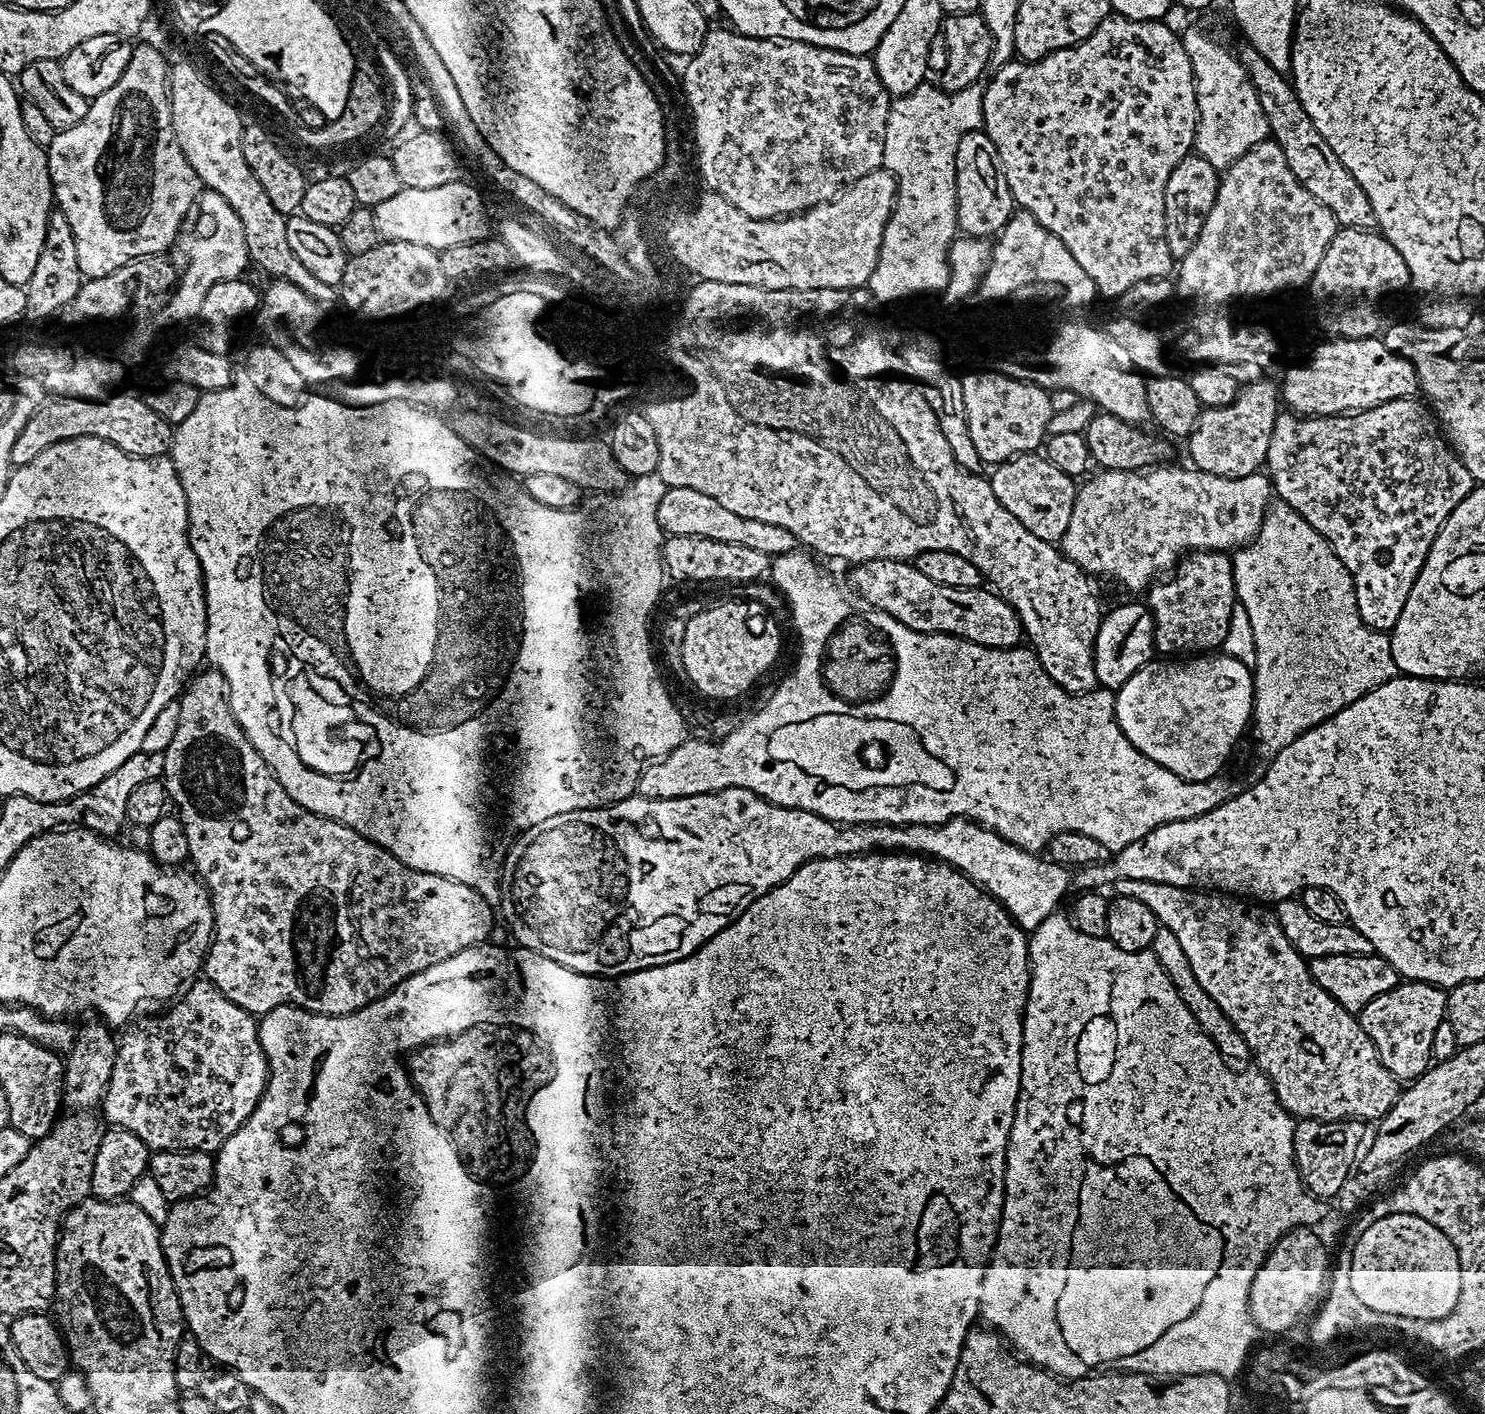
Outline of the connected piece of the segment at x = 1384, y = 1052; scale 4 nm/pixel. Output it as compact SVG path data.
M1409 980L1397 983L1388 992L1376 993L1364 1008L1359 1009L1358 1023L1360 1029L1370 1038L1370 1042L1374 1042L1376 1057L1384 1063L1386 1070L1390 1070L1390 1074L1397 1081L1412 1082L1430 1067L1434 1030L1438 1030L1438 1026L1445 1023L1447 1007L1445 989L1435 984L1423 984L1421 980Z

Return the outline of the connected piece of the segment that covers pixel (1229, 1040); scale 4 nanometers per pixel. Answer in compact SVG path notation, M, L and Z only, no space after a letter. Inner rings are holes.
M1157 927L1150 951L1158 958L1162 970L1166 970L1166 974L1170 978L1174 990L1178 992L1182 1002L1190 1010L1190 1014L1196 1020L1197 1026L1219 1048L1226 1066L1230 1066L1230 1070L1234 1070L1235 1072L1245 1071L1250 1064L1250 1053L1244 1044L1244 1039L1238 1034L1236 1028L1230 1022L1230 1018L1226 1018L1224 1011L1202 990L1202 986L1194 978L1194 970L1190 970L1190 961L1186 958L1186 954L1182 950L1182 945L1178 943L1178 938L1174 938L1174 934L1168 928Z

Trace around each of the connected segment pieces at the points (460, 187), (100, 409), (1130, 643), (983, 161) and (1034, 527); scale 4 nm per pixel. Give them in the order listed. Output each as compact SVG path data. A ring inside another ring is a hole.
M460 183L434 186L434 190L401 188L394 198L386 198L386 202L375 204L372 208L374 226L378 226L381 241L414 242L441 253L450 246L462 246L466 242L485 239L489 232L484 204L470 185Z
M108 394L99 400L65 400L63 398L52 398L40 405L26 426L17 434L16 440L12 443L11 460L13 465L19 466L34 462L42 450L54 446L58 442L66 442L83 436L93 436L108 440L114 446L118 446L124 452L132 456L146 456L149 458L160 458L172 447L173 425L160 417L143 398L137 396L116 396L120 394Z
M1144 602L1120 604L1113 612L1103 613L1094 646L1094 674L1099 687L1118 690L1142 666L1149 664L1156 646L1155 625L1156 623L1152 621L1152 613Z
M983 130L968 132L958 142L956 151L956 226L965 236L992 238L1007 224L1014 211L1012 191L1004 177L1004 169L996 153L994 142L990 142L988 133Z
M1025 454L1015 456L1013 460L1005 460L991 469L990 483L998 502L1034 534L1034 538L1042 538L1049 542L1060 542L1070 524L1071 511L1074 510L1077 481L1071 476L1062 474L1058 466L1054 466L1043 455Z

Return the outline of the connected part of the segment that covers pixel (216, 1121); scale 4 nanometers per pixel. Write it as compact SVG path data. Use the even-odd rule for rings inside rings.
M206 978L197 979L192 986L193 988L188 993L185 991L171 1005L173 1008L160 1021L152 1020L149 1024L144 1024L141 1028L136 1028L133 1032L126 1033L124 1041L122 1039L119 1041L116 1049L114 1070L110 1074L110 1082L104 1092L102 1101L103 1119L107 1123L109 1120L109 1125L112 1128L124 1128L125 1131L134 1133L148 1149L157 1152L183 1150L185 1152L215 1153L250 1118L250 1114L256 1109L260 1099L264 1097L264 1088L268 1085L268 1060L265 1059L264 1052L260 1049L257 1021L249 1013L244 1012L237 1004L226 999L217 988L213 988Z

